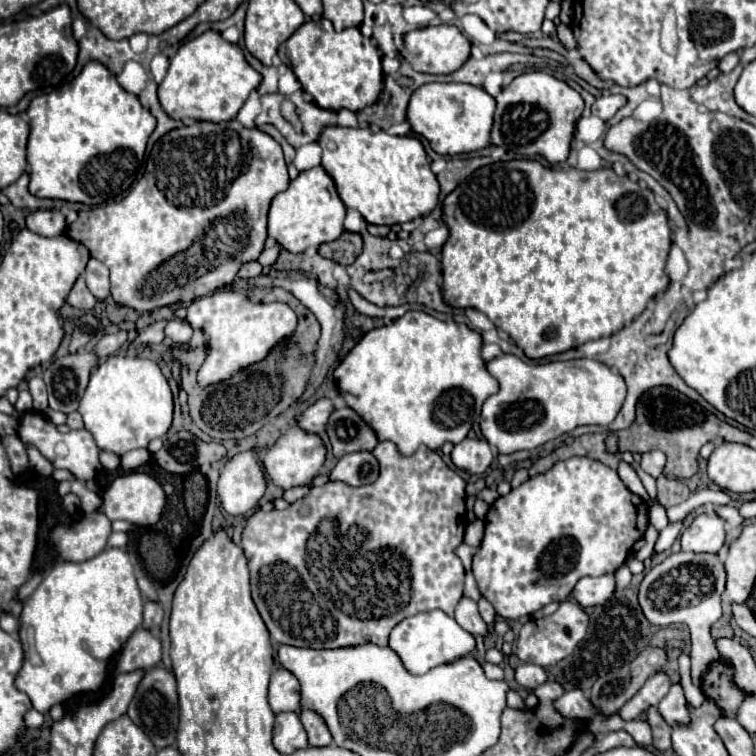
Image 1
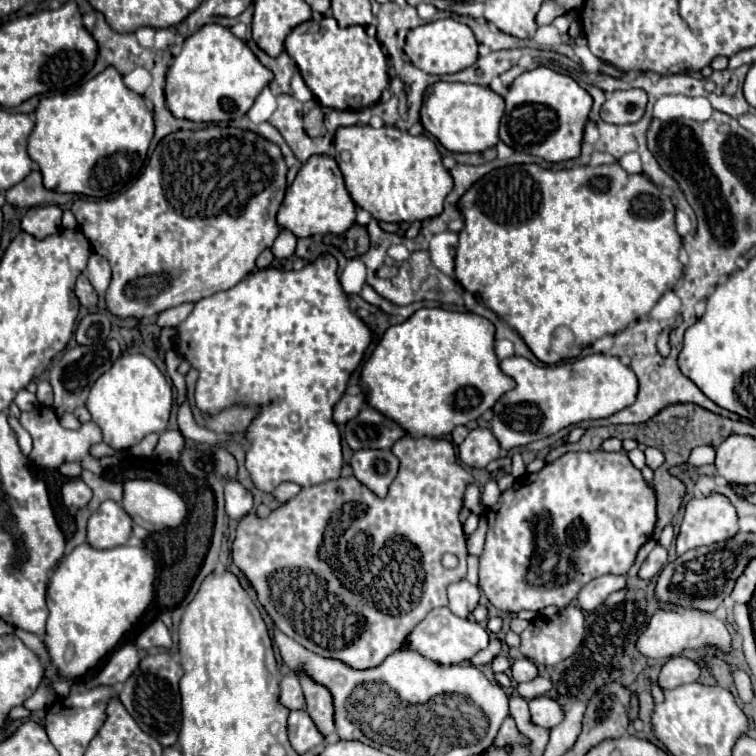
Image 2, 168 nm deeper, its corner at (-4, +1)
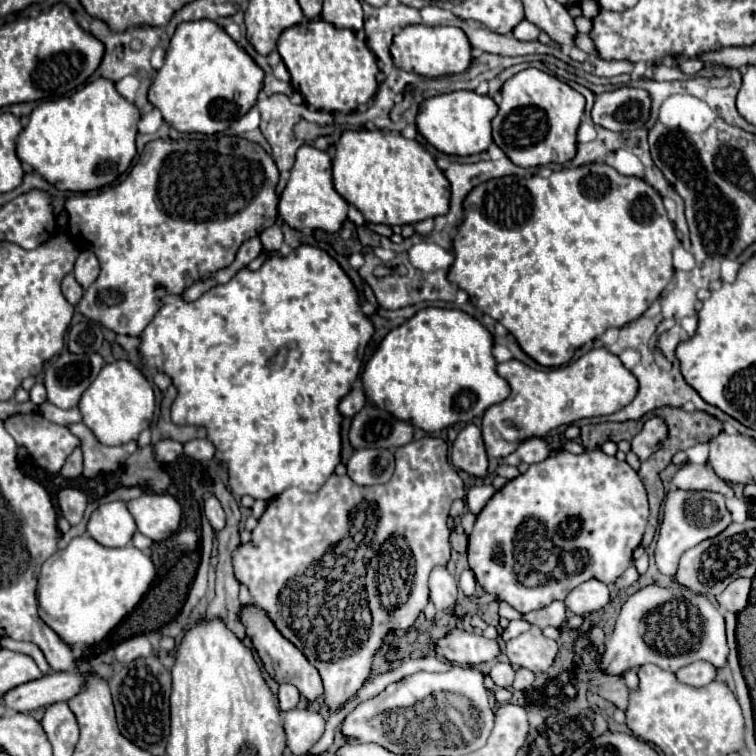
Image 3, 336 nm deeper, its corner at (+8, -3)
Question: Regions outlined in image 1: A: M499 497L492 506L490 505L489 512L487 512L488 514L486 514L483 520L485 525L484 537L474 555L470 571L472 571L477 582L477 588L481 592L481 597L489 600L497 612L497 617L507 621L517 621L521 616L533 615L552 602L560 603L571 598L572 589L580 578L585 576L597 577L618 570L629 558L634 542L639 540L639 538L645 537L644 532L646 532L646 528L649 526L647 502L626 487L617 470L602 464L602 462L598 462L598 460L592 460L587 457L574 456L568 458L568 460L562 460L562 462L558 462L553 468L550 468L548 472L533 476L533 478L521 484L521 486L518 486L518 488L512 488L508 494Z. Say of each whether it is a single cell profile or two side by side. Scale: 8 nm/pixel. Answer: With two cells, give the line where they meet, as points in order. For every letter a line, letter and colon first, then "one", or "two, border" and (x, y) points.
A: one

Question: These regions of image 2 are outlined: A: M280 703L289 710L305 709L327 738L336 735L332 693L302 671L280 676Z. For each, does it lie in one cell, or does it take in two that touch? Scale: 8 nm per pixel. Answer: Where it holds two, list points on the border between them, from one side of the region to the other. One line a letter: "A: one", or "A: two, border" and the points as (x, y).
A: two, border (295, 672), (304, 695), (305, 708)

